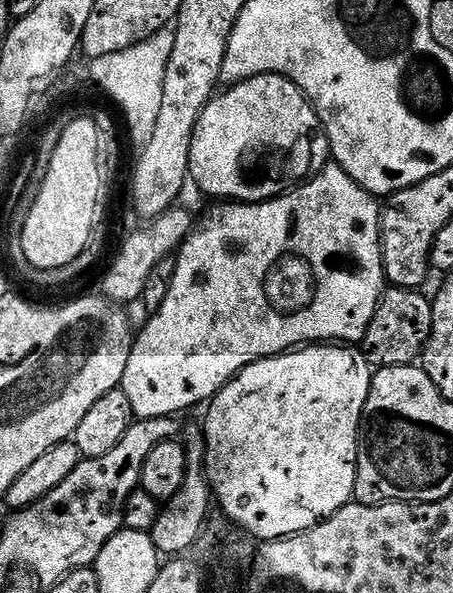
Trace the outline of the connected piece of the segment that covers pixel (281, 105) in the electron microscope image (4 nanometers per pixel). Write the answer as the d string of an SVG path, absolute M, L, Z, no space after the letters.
M261 73L258 77L249 77L237 85L228 86L224 92L222 97L214 96L195 121L197 138L192 139L189 151L191 177L193 175L203 192L213 197L237 199L256 181L300 182L314 172L313 165L320 166L326 160L327 142L321 128L321 118L317 116L313 102L288 76Z

